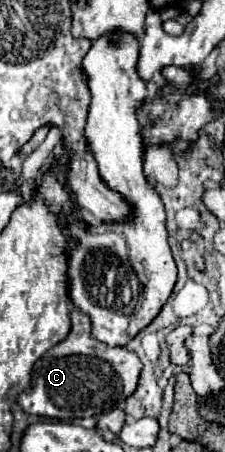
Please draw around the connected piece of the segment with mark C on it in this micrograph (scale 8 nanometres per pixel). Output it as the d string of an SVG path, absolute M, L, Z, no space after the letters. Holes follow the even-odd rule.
M72 311L72 331L70 335L46 351L34 365L32 389L26 389L18 403L30 415L52 417L52 419L76 419L100 415L106 409L116 407L120 401L128 399L140 379L142 361L136 353L126 347L110 347L90 333L90 319L82 311ZM102 361L102 367L100 367Z

